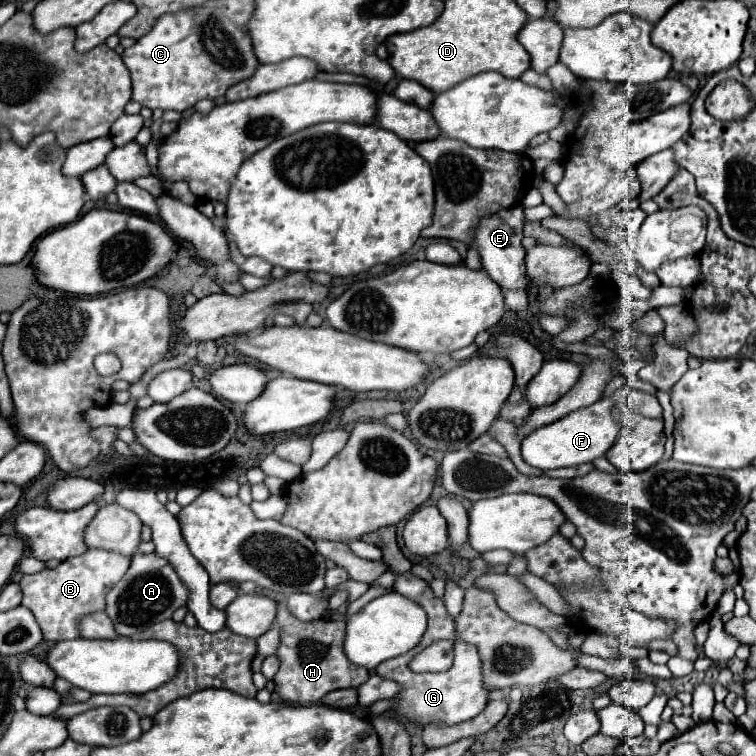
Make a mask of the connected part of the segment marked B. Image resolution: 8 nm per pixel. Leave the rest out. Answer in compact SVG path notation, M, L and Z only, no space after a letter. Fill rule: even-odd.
M90 548L82 556L74 556L64 560L56 568L46 568L38 574L24 576L20 580L24 598L22 606L30 608L42 628L44 640L70 640L78 638L78 622L82 616L104 610L106 592L124 576L130 566L130 556L122 556L118 552L108 552L102 548Z

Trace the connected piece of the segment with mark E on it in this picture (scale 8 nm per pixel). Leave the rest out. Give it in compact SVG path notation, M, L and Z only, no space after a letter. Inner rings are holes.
M522 206L508 208L506 212L498 212L498 216L490 216L482 220L476 238L472 242L472 246L480 250L482 268L496 284L500 284L500 288L506 290L530 290L530 280L526 276L526 264L524 264L524 246L520 244L522 226L524 226L522 210L524 210Z

